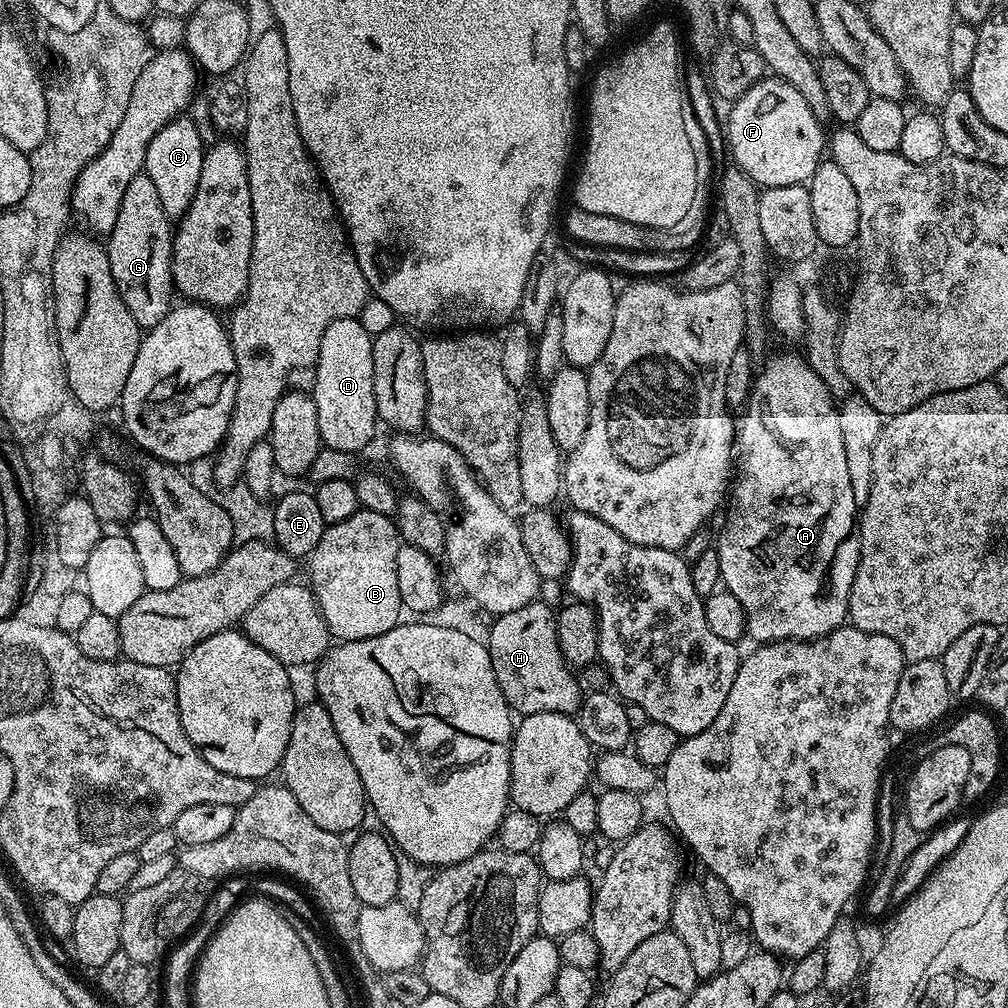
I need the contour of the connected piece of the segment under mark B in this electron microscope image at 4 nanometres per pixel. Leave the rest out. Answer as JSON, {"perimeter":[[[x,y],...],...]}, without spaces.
{"perimeter":[[[365,508],[350,514],[346,522],[325,527],[322,539],[310,557],[310,587],[328,631],[337,641],[374,638],[401,623],[398,586],[401,543],[393,517],[374,514]]]}

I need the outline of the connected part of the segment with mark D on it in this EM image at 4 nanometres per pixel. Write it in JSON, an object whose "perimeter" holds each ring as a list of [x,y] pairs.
{"perimeter":[[[356,318],[330,322],[326,334],[322,334],[322,346],[314,365],[316,381],[310,387],[310,395],[318,410],[318,430],[323,447],[360,454],[376,432],[372,337],[362,330]]]}

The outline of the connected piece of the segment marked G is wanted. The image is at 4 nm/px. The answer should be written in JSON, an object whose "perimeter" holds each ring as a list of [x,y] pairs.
{"perimeter":[[[143,174],[134,177],[130,186],[126,186],[126,195],[118,210],[118,222],[114,222],[114,230],[106,237],[106,247],[118,294],[142,330],[158,326],[158,322],[162,322],[174,304],[173,235],[173,225],[170,217],[162,210],[162,198],[158,198],[154,182],[150,182],[150,178]]]}

